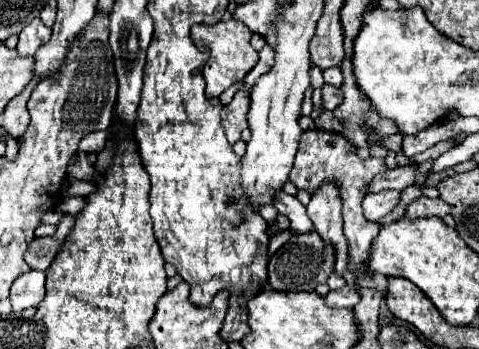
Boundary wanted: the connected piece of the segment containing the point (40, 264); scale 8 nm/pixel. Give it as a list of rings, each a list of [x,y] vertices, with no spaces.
[[[65,213],[63,219],[61,219],[61,223],[59,223],[59,227],[57,227],[57,233],[55,233],[55,235],[51,235],[51,237],[41,237],[41,239],[37,237],[37,239],[29,245],[29,249],[27,249],[27,253],[25,253],[25,261],[27,261],[33,269],[37,269],[37,271],[47,271],[49,265],[53,263],[53,259],[55,259],[59,247],[63,247],[67,235],[71,233],[71,227],[73,227],[73,225],[75,225],[75,215]]]

